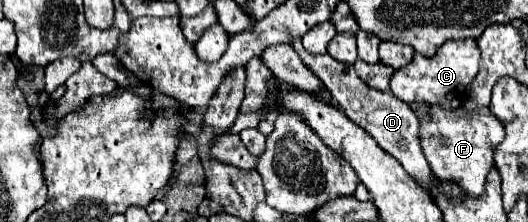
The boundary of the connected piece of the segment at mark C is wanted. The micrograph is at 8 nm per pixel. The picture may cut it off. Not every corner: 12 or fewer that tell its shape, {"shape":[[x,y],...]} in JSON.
{"shape":[[476,40],[414,54],[390,78],[406,102],[442,104],[466,94],[480,64]]}

